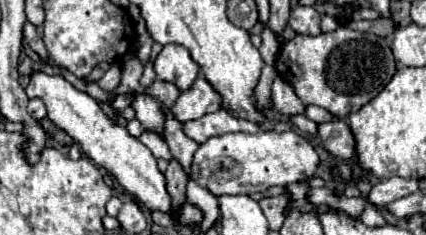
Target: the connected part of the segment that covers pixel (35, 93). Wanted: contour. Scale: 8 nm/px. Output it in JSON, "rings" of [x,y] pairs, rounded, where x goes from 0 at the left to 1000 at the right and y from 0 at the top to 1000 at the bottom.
{"rings":[[[77,311],[73,353],[63,362],[63,413],[96,413],[110,455],[110,498],[153,566],[190,617],[190,643],[232,711],[251,719],[308,830],[317,830],[345,889],[373,889],[397,906],[401,864],[387,804],[387,753],[369,719],[369,677],[359,651],[317,583],[298,566],[293,540],[279,540],[265,506],[246,498],[232,438],[204,396],[176,379],[148,328],[124,328],[106,311]]]}

